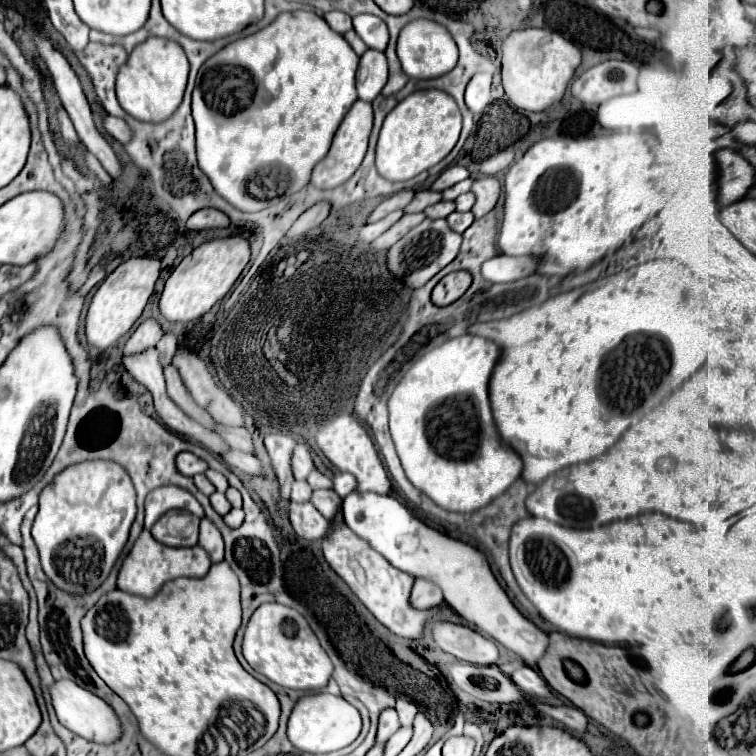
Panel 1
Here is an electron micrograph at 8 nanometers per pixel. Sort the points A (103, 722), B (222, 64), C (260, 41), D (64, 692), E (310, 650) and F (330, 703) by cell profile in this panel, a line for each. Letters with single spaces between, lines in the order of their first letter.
A D
B C
E
F

